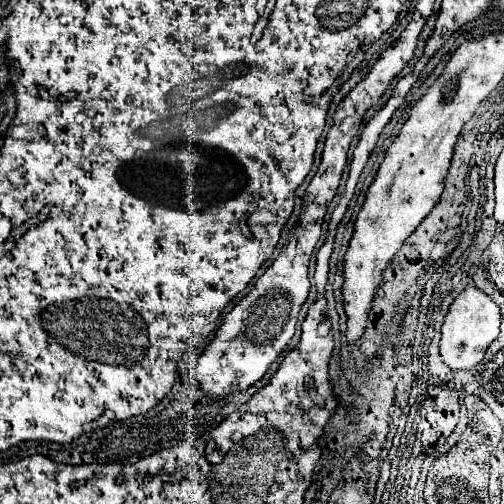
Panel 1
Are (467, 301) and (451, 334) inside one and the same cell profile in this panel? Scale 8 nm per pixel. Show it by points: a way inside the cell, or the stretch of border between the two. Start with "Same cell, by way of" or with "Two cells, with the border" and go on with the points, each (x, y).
Same cell, by way of (463, 319)

